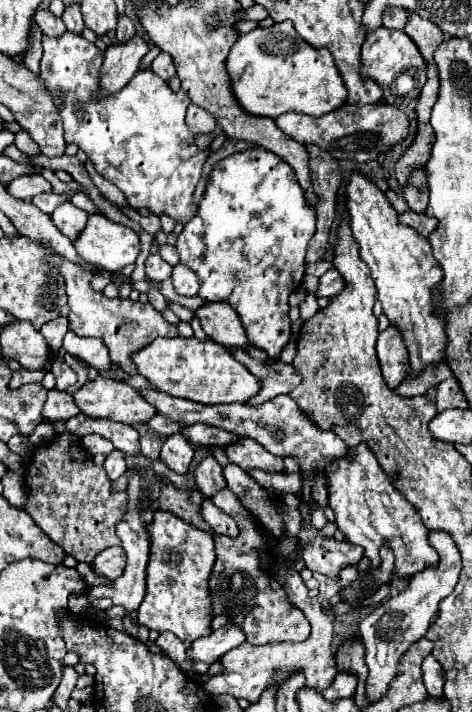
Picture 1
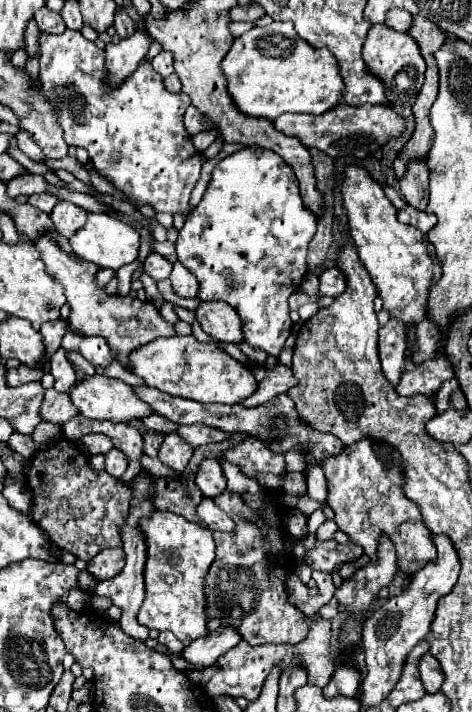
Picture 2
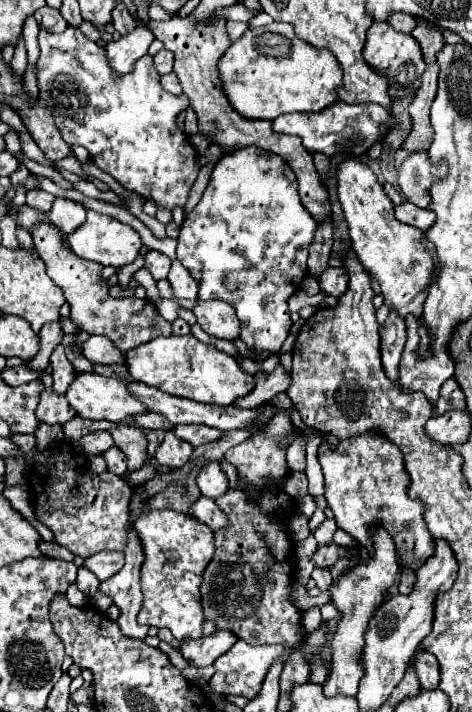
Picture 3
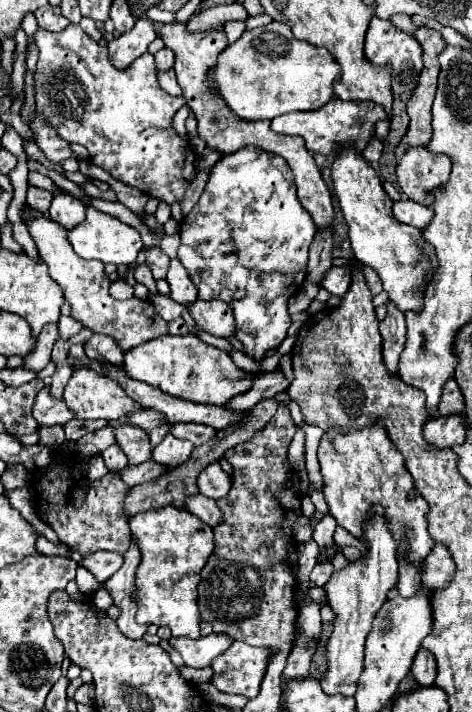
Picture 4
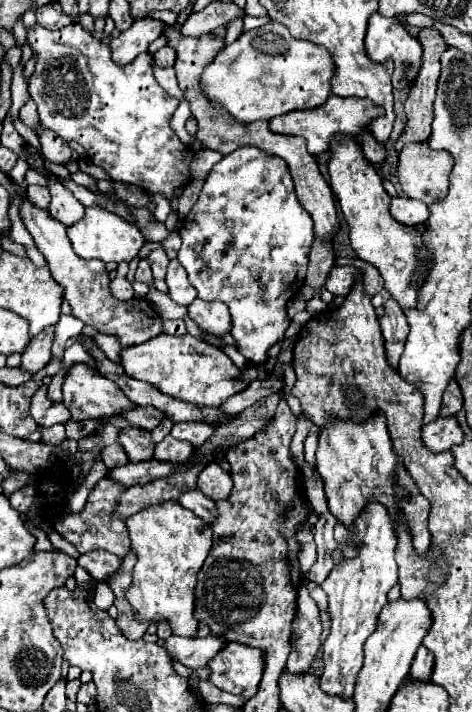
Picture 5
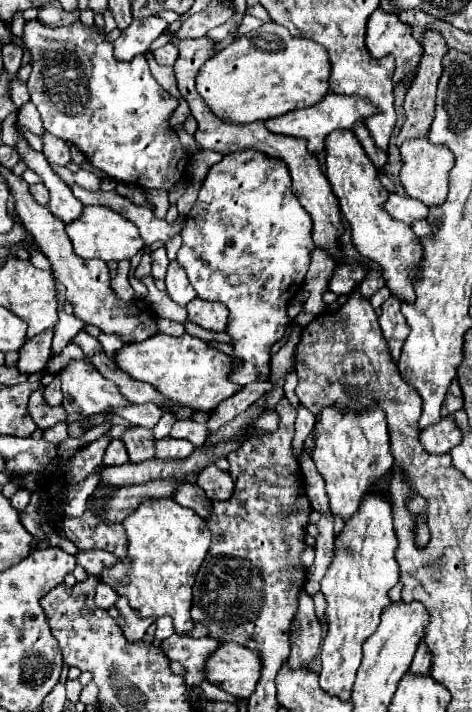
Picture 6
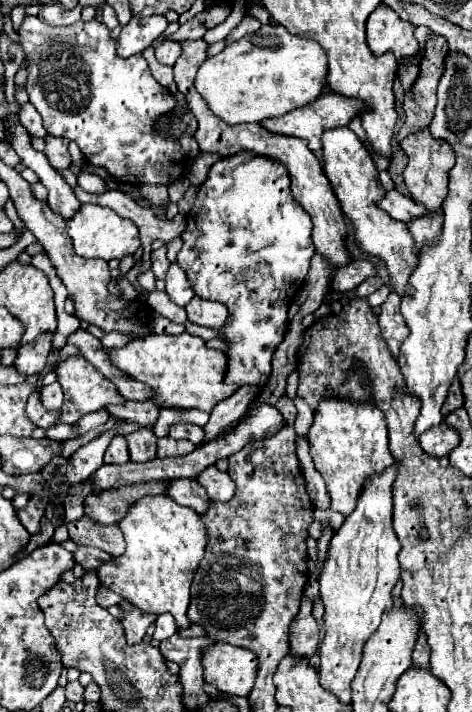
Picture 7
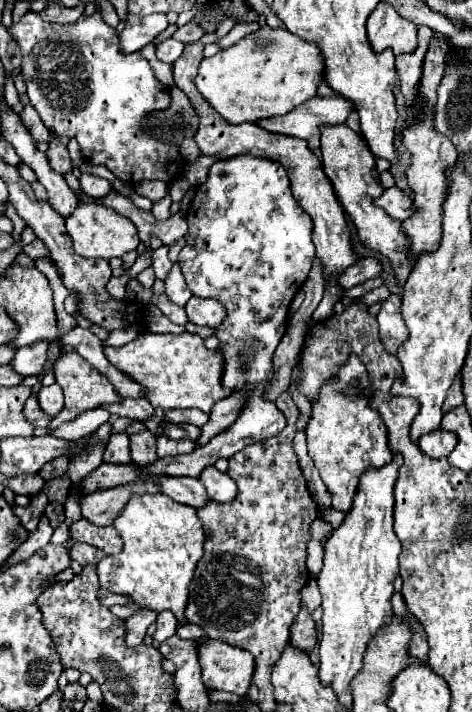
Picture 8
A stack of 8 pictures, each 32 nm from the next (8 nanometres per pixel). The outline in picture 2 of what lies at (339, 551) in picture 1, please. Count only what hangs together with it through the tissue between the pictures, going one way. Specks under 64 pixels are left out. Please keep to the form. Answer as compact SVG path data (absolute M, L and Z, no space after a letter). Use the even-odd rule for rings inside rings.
M334 540L328 542L316 542L316 548L308 552L306 560L322 572L332 572L338 564L350 562L362 554L362 548L356 544L338 544Z

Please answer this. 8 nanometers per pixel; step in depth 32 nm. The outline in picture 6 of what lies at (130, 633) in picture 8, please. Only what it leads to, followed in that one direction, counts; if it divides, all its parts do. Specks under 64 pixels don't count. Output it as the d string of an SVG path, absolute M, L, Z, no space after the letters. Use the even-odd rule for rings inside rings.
M120 598L116 602L116 608L120 610L120 618L118 618L118 624L122 626L124 630L124 636L128 642L140 642L142 636L146 634L146 628L154 622L152 618L140 618L140 612L134 612L134 608L130 608L128 600L126 598Z

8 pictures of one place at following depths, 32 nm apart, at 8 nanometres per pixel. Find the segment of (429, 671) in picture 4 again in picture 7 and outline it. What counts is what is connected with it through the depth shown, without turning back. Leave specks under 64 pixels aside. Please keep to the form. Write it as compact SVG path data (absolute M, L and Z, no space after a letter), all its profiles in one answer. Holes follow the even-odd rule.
M420 630L418 632L418 640L414 644L414 652L412 652L412 660L418 668L428 668L428 658L430 658L430 648L426 644L426 634Z

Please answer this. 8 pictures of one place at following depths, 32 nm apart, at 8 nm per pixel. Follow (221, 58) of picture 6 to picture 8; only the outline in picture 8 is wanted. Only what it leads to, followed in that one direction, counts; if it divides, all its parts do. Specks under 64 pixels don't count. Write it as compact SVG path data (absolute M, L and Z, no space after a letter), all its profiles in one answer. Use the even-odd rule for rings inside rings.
M264 26L216 56L204 58L194 84L202 98L224 120L242 124L286 114L298 104L314 98L322 72L324 62L316 44L298 38L288 30Z

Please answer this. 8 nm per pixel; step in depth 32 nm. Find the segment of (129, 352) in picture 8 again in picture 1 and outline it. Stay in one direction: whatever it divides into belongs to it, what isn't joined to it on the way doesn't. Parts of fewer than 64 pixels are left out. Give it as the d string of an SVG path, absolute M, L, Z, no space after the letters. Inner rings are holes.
M156 338L154 342L150 342L148 346L144 346L142 350L132 354L132 362L136 364L136 370L140 376L144 376L154 388L170 394L170 396L178 396L178 398L186 398L192 402L200 402L200 404L232 404L232 402L244 402L248 398L252 398L258 390L260 390L260 380L256 376L252 376L248 372L246 366L242 366L240 362L236 362L230 354L228 348L206 340L200 342L198 338Z

